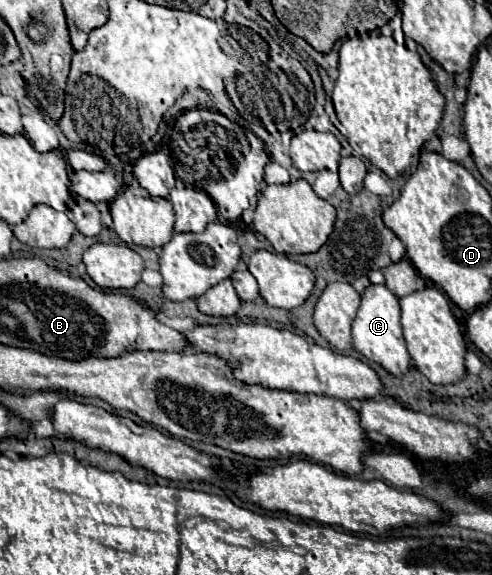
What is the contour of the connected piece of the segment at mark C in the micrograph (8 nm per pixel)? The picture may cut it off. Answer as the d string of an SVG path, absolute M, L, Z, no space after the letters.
M370 284L362 294L362 304L352 322L352 344L364 358L380 364L386 372L394 376L402 376L406 374L406 370L410 370L410 354L406 350L402 334L398 298L386 286Z

